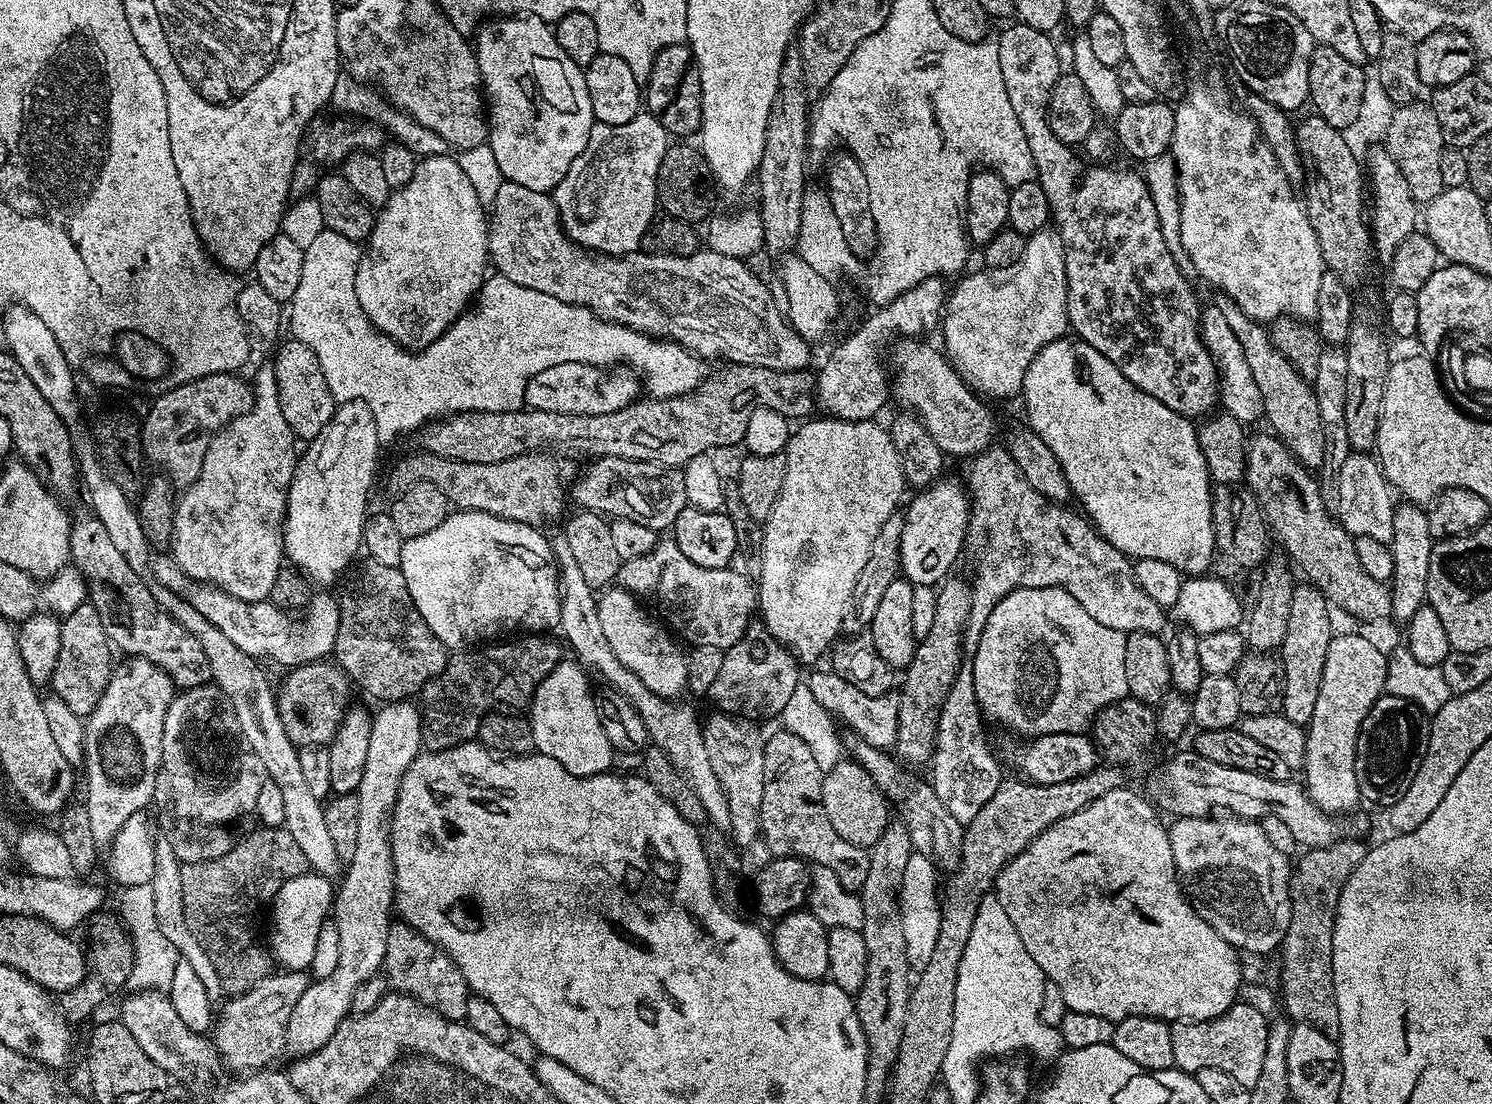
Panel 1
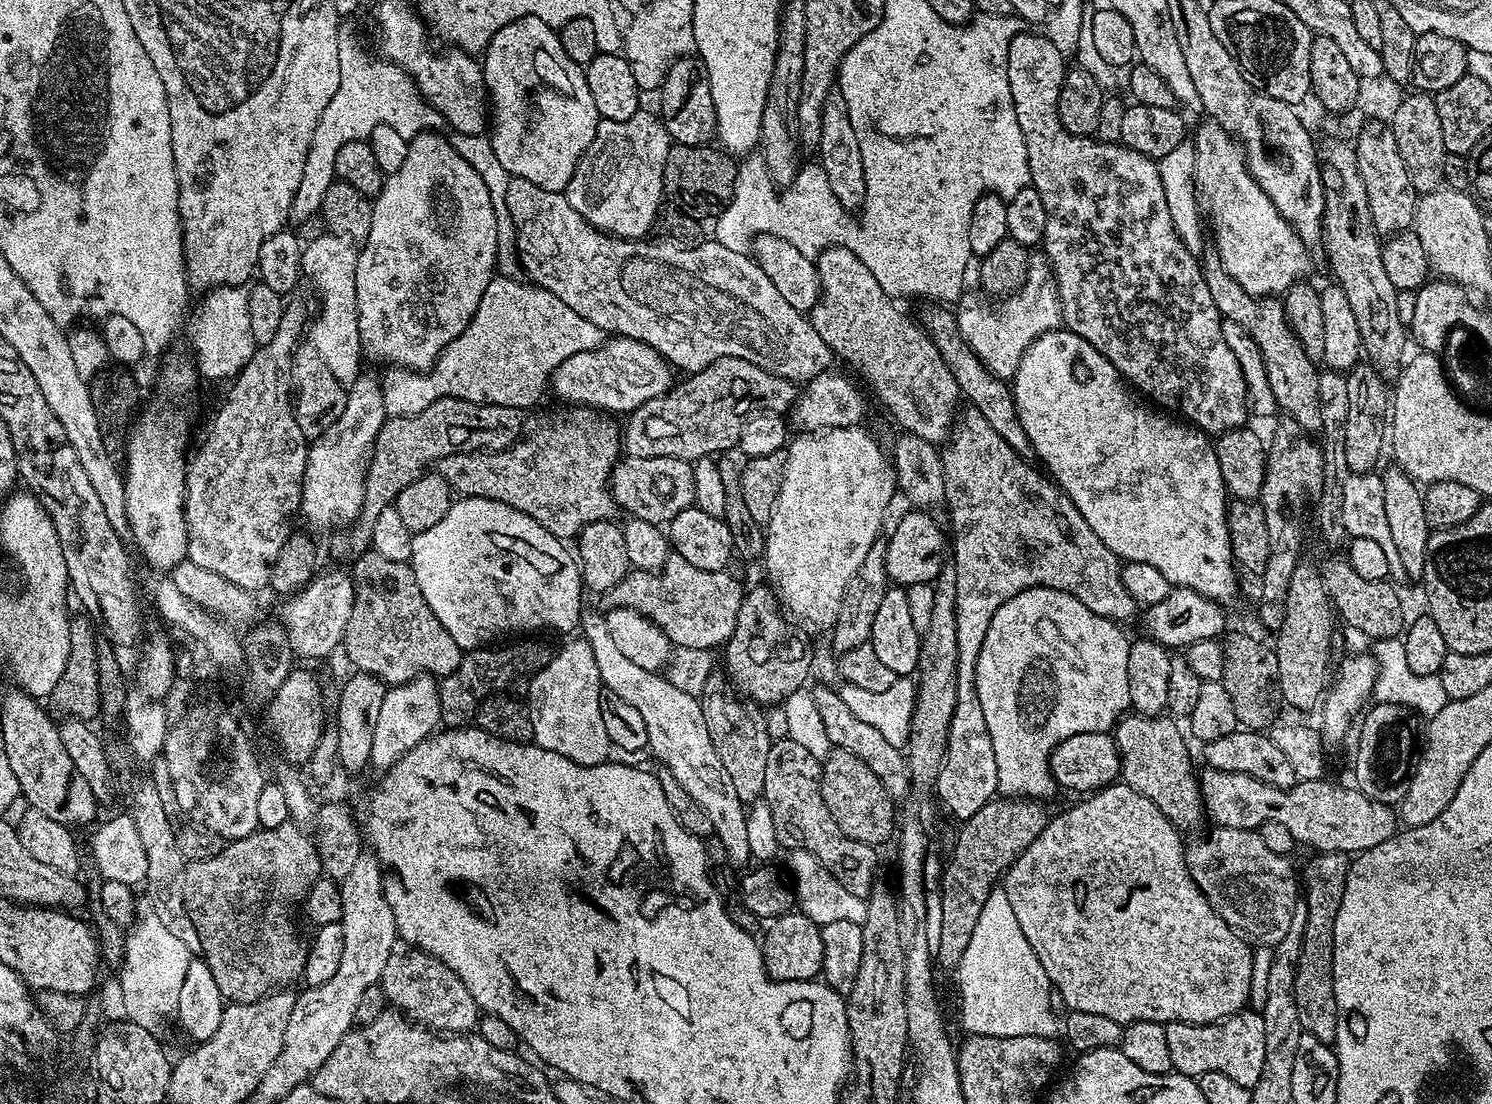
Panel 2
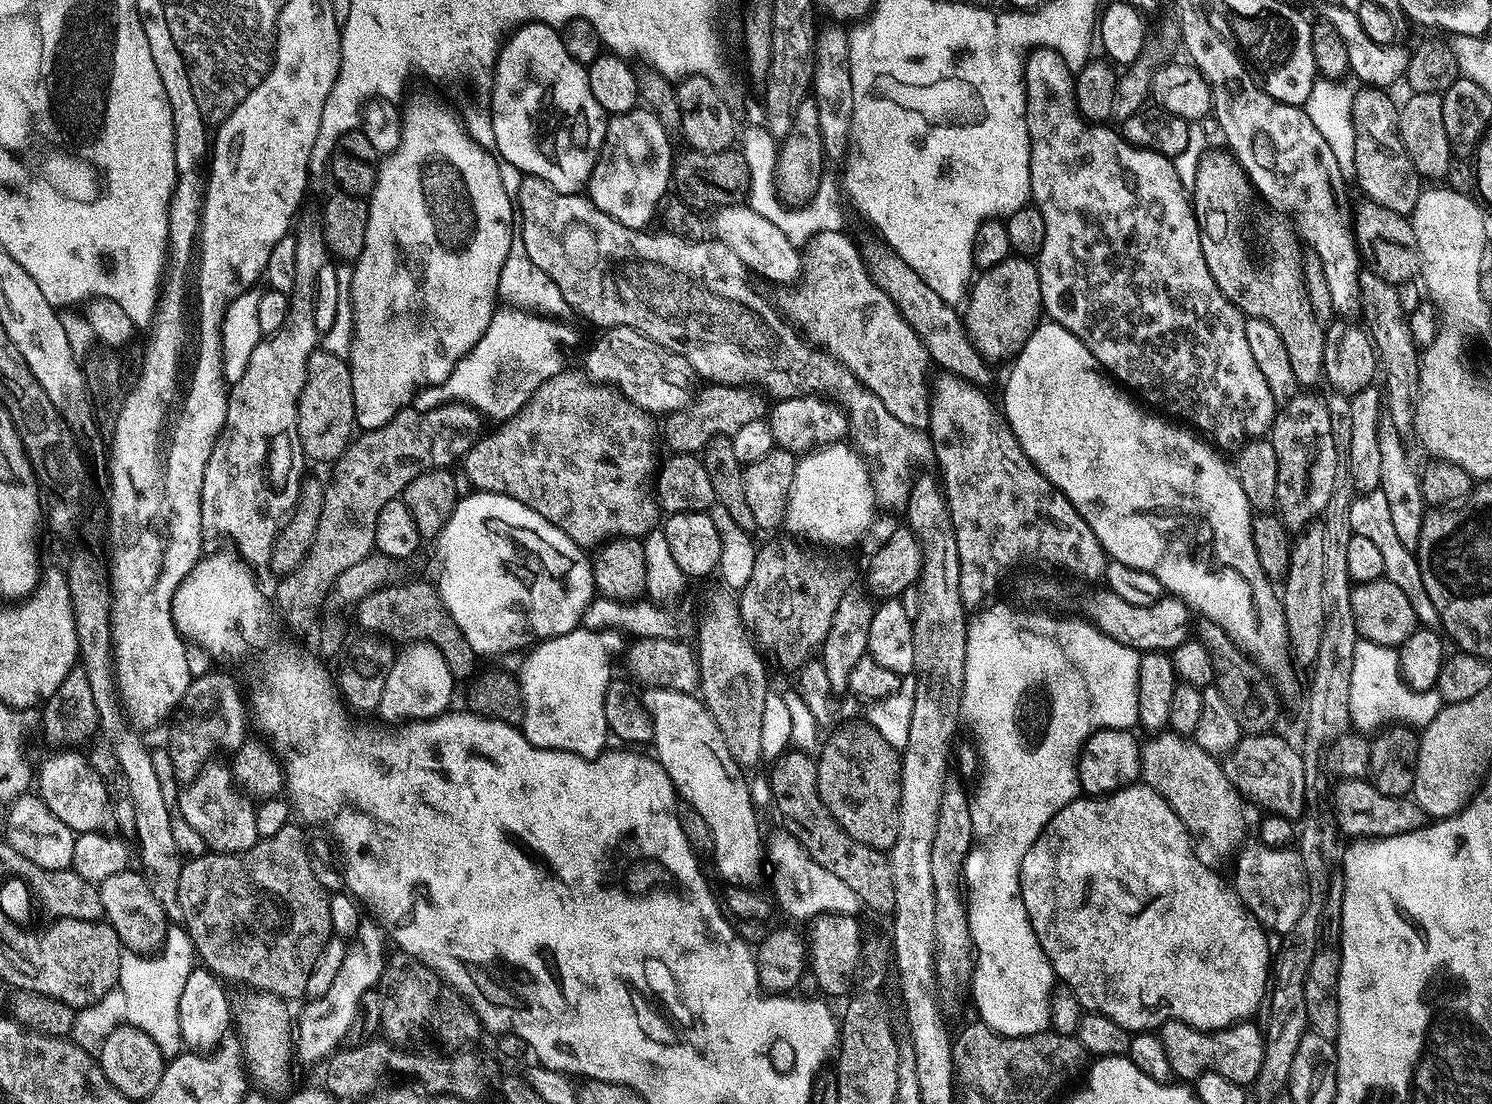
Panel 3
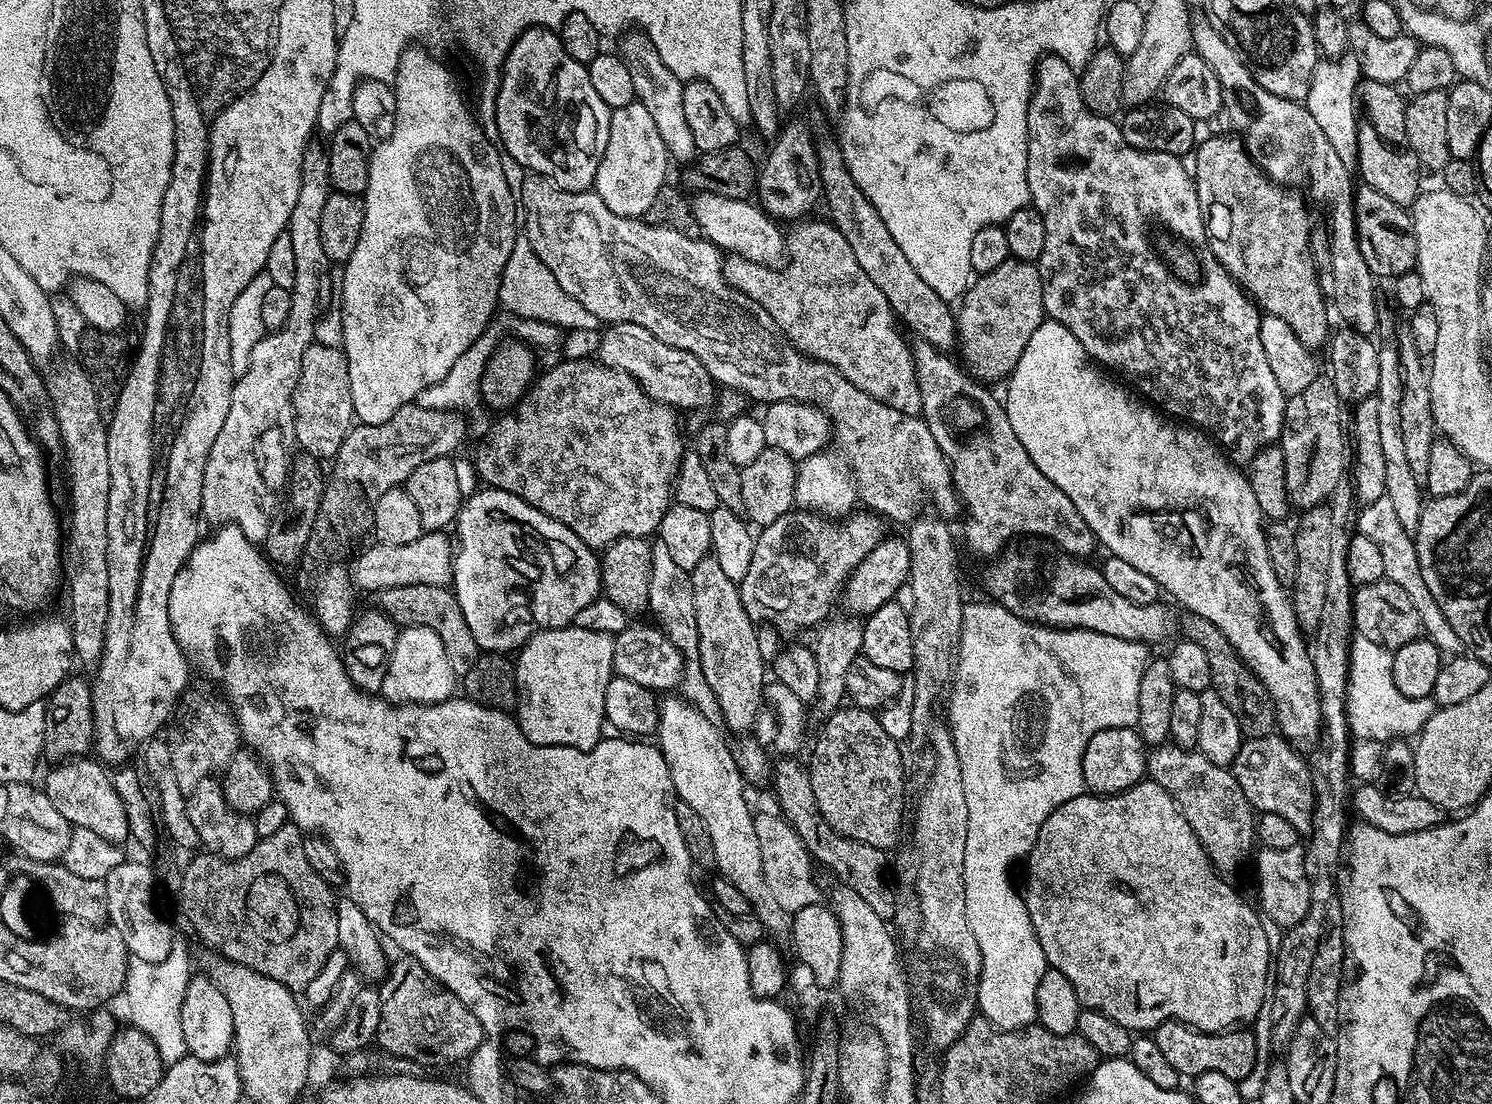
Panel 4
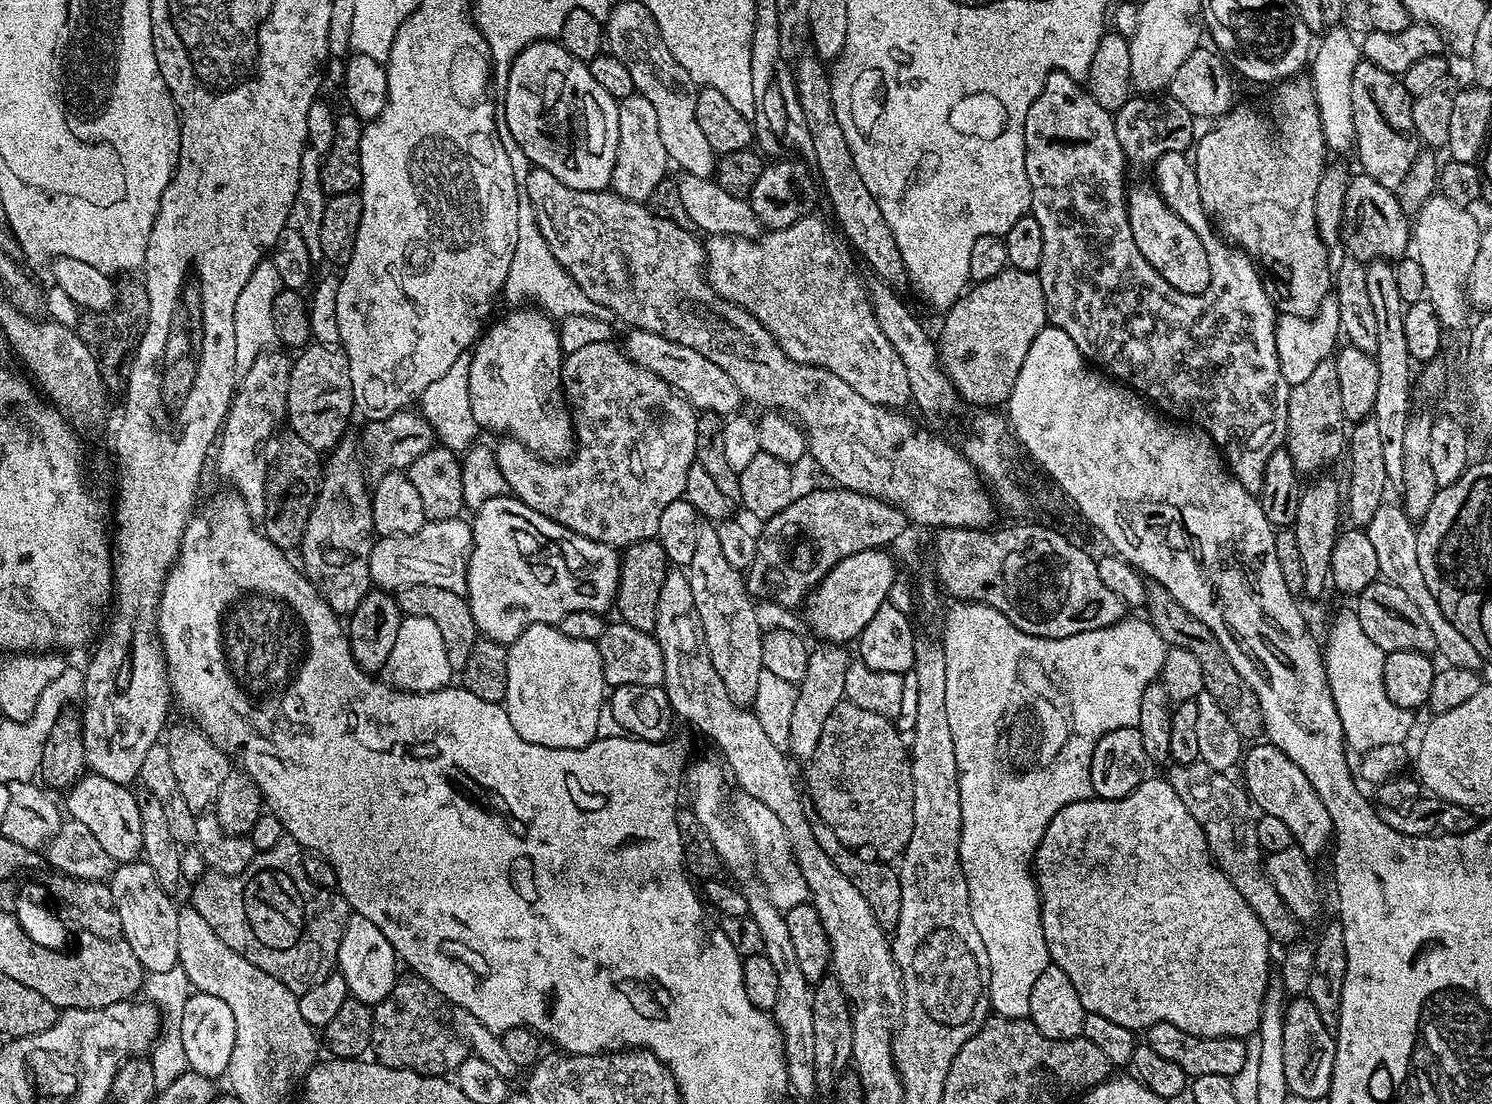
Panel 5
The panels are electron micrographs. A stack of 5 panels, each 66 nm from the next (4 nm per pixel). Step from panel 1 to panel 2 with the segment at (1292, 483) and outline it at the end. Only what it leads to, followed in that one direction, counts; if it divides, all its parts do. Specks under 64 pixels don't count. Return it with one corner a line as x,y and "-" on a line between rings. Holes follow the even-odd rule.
1346,558
1328,560
1319,565
1322,582
1328,591
1328,599
1337,617
1340,616
1356,632
1369,636
1369,641
1390,640
1405,631
1404,604
1396,593
1397,585
1391,579
1371,580
1361,578

